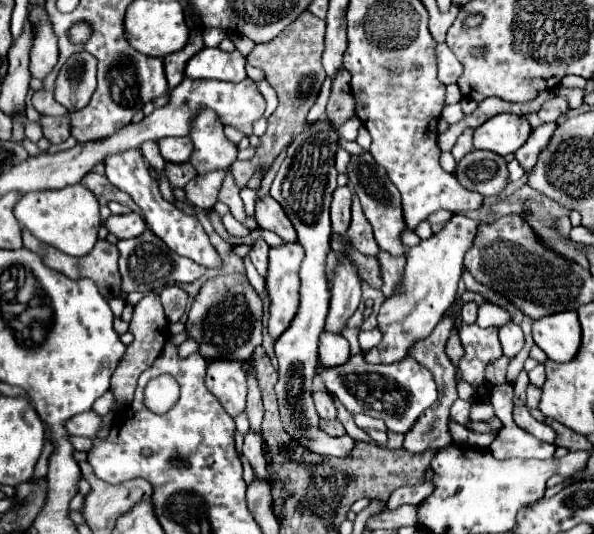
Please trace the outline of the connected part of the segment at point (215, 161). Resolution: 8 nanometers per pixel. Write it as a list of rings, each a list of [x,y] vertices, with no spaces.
[[[200,111],[200,115],[196,115],[190,139],[196,147],[196,151],[192,151],[190,165],[198,175],[228,169],[236,161],[238,147],[226,139],[222,123],[212,115],[212,111]]]

